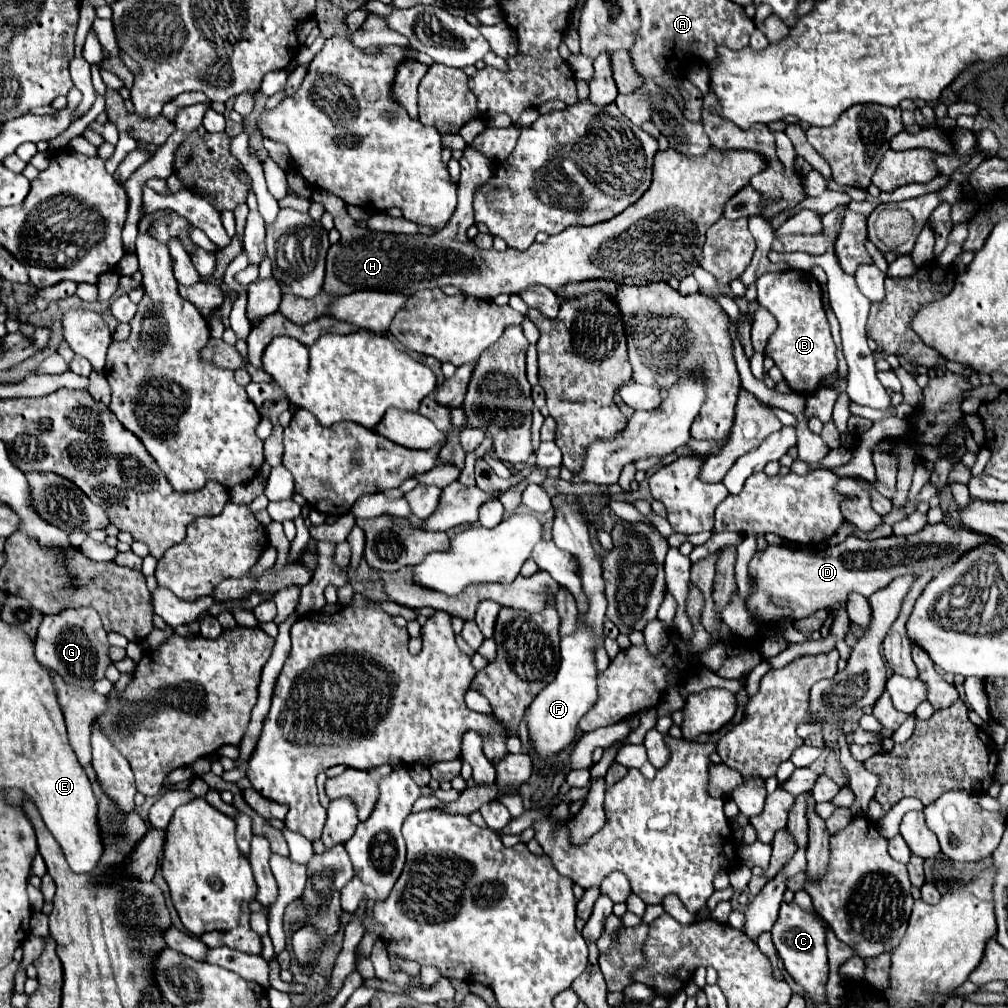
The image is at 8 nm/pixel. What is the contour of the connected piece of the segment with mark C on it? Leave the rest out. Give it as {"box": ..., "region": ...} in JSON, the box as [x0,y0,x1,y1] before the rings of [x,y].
{"box":[772,901,828,1003],"region":[[[794,901],[782,903],[780,915],[772,927],[772,941],[784,963],[784,969],[804,989],[804,995],[808,995],[816,1003],[824,1003],[826,1001],[824,987],[828,981],[828,957],[826,957],[826,933],[820,917],[802,911]]]}

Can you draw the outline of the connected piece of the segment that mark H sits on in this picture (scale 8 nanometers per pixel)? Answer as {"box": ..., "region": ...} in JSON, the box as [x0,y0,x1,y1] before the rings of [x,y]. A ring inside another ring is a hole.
{"box":[312,147,766,299],"region":[[[466,147],[460,159],[460,167],[462,167],[462,175],[460,175],[460,185],[458,185],[456,213],[446,223],[446,227],[434,235],[394,235],[394,233],[380,233],[380,231],[360,227],[346,213],[346,203],[342,199],[322,189],[314,189],[312,201],[318,201],[324,205],[324,209],[334,217],[334,227],[340,231],[340,237],[342,237],[338,245],[332,245],[328,249],[324,291],[328,295],[346,295],[358,289],[378,289],[378,291],[388,291],[388,293],[414,295],[418,289],[454,285],[466,295],[480,297],[480,299],[494,299],[500,293],[518,295],[528,285],[536,285],[536,283],[546,285],[548,289],[554,291],[566,283],[580,283],[580,281],[600,279],[600,277],[608,281],[618,281],[624,285],[646,285],[652,281],[670,281],[672,277],[682,279],[700,265],[706,229],[722,217],[726,201],[732,195],[736,195],[742,187],[746,187],[750,177],[760,173],[766,167],[766,161],[762,161],[758,153],[746,153],[746,151],[718,153],[718,149],[714,147],[710,147],[710,153],[706,153],[706,157],[682,157],[680,153],[674,153],[672,149],[660,151],[654,157],[654,177],[652,177],[650,189],[634,205],[618,213],[618,217],[612,217],[602,223],[594,223],[590,227],[564,229],[558,235],[550,235],[544,243],[532,243],[524,251],[514,251],[514,249],[482,251],[464,235],[464,225],[470,225],[470,223],[462,221],[462,213],[472,213],[474,189],[482,185],[482,181],[490,179],[492,161],[486,155],[482,155],[478,149]]]}

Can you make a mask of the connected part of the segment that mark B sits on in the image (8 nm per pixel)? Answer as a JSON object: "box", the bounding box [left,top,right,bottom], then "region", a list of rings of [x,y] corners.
{"box":[756,269,838,397],"region":[[[786,269],[780,273],[764,273],[756,281],[758,303],[764,305],[776,319],[778,329],[770,337],[766,353],[784,373],[786,383],[794,393],[804,397],[816,393],[820,381],[838,369],[836,345],[830,335],[826,311],[822,307],[822,289],[810,271]]]}

